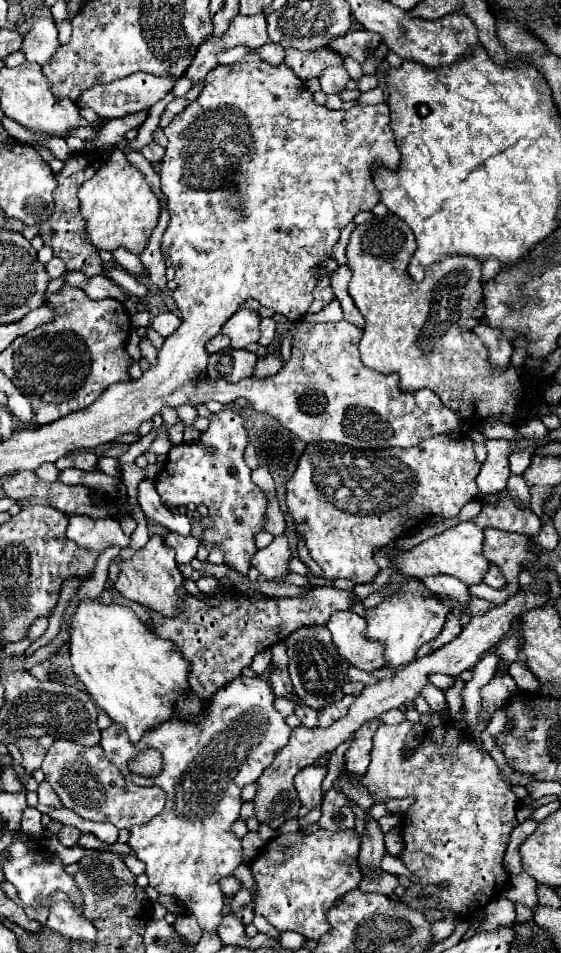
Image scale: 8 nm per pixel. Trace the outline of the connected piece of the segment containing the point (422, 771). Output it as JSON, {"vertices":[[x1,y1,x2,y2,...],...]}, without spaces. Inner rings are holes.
{"vertices":[[405,720,401,724,381,724,371,750,371,764,363,776,363,786,375,800,381,798,415,798,411,808,405,812,405,820,413,830,403,830,405,848,401,850,403,864,421,878,421,886,411,886,407,892,431,892,425,908,447,908,457,916,471,914,479,906,487,906,491,896,501,892,509,880,503,868,503,856,509,844,509,834,517,826,517,796,511,792,511,782,503,780,501,768,483,752,477,744,465,744,465,732,457,730,455,724,447,722,445,728,433,728,433,744,419,744,407,752,407,736,413,722],[441,882,449,886,445,890,431,888]]}

